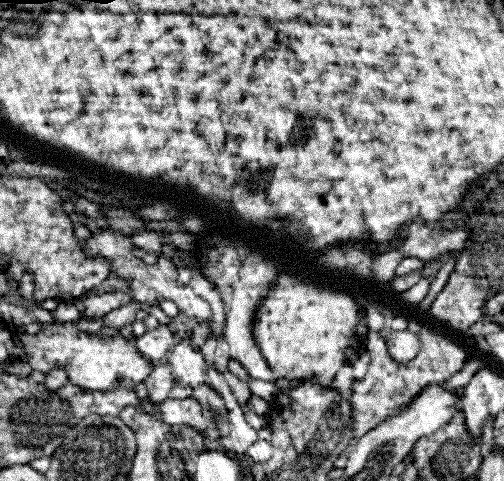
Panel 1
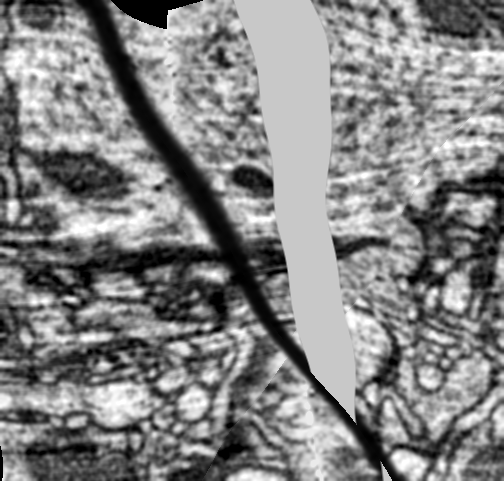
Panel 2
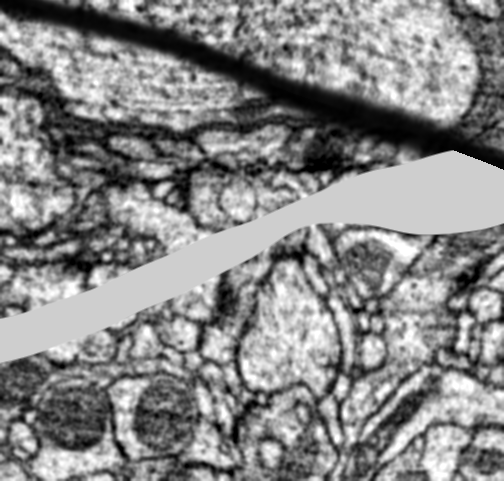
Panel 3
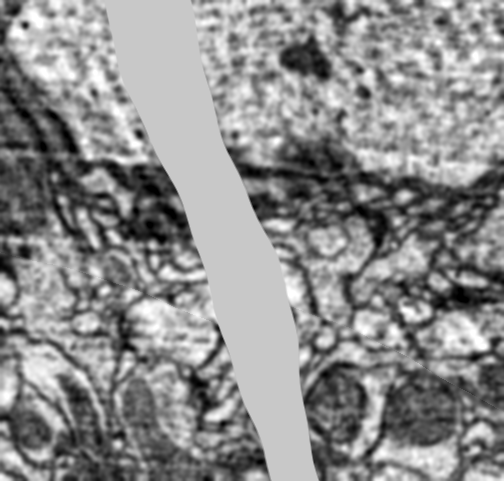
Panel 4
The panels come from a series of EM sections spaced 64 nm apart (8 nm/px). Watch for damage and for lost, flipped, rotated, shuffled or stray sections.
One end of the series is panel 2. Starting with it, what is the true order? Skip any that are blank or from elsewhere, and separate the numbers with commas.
2, 1, 4, 3

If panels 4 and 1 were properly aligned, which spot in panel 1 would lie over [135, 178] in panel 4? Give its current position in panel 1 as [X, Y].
[371, 240]

